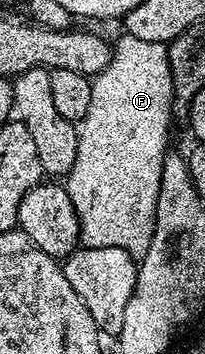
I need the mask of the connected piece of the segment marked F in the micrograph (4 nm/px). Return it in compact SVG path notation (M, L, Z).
M127 35L125 41L128 47L117 51L106 69L94 76L91 104L86 117L77 127L77 161L71 174L66 176L65 186L75 206L79 218L79 233L86 246L119 247L132 256L139 257L149 249L155 232L155 210L159 201L163 157L168 150L167 118L171 115L173 80L164 44L141 41L133 35Z

